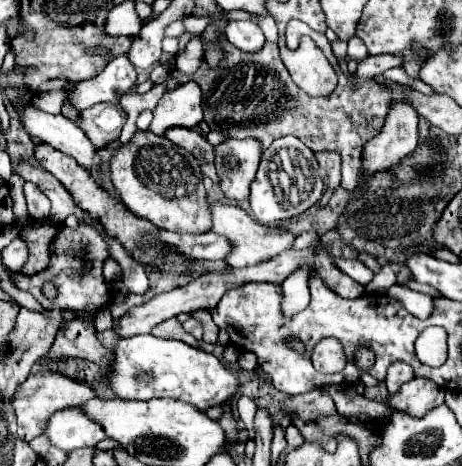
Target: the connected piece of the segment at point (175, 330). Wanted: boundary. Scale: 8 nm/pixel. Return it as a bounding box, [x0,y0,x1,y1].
[152,317,202,347]

